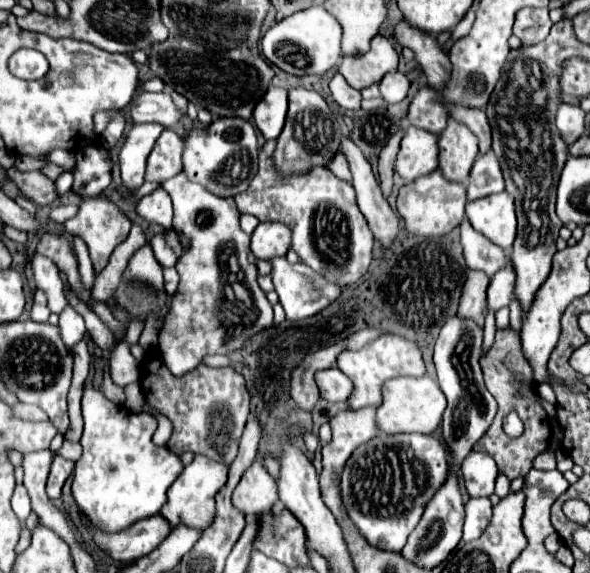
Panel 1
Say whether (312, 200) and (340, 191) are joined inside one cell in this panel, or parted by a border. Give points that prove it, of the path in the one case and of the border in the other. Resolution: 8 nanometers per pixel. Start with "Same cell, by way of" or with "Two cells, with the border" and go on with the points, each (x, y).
Same cell, by way of (326, 196)

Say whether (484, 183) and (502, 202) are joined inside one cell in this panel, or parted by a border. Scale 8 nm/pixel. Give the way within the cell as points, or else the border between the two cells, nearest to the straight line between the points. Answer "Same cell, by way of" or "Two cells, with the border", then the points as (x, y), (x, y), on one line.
Two cells, with the border (468, 201), (474, 201), (475, 199), (481, 197), (487, 197), (487, 195), (494, 195), (495, 193), (502, 193), (505, 190)

